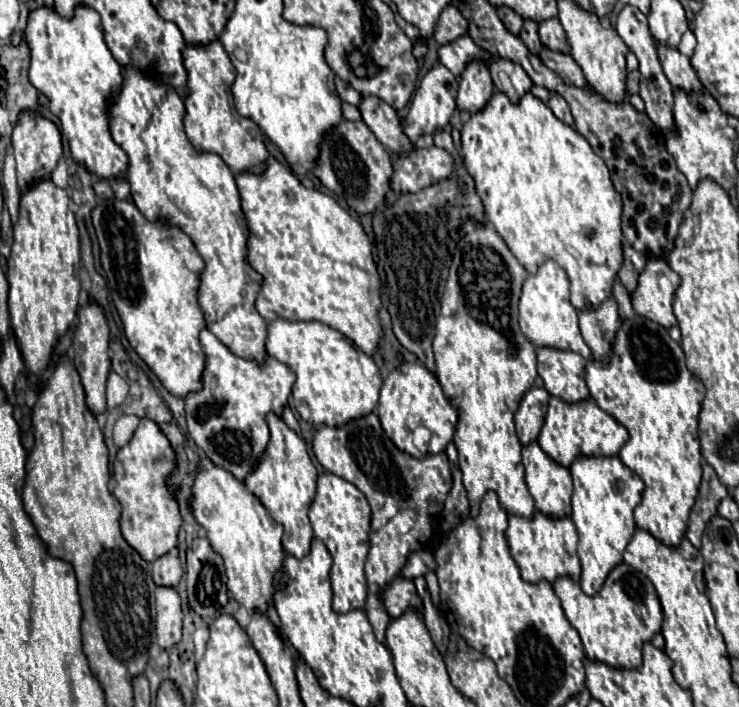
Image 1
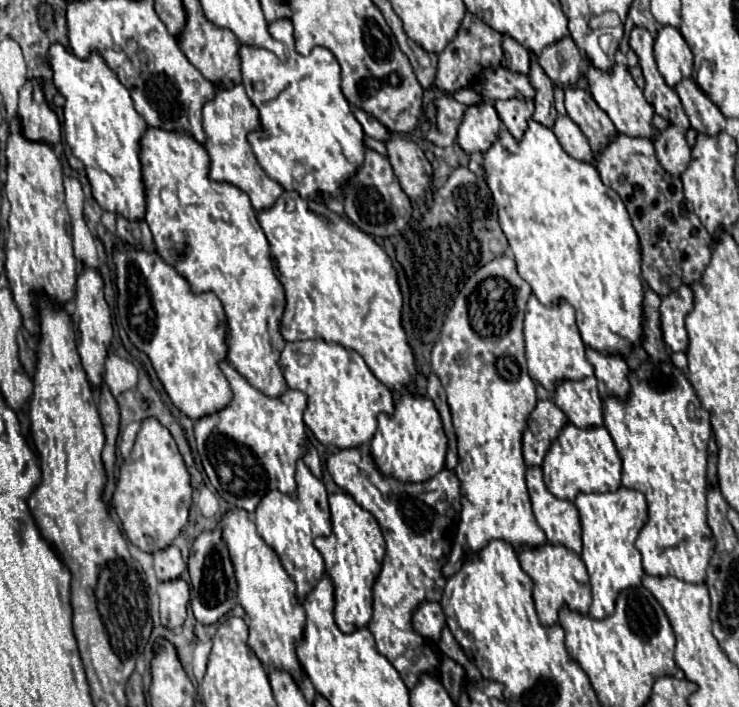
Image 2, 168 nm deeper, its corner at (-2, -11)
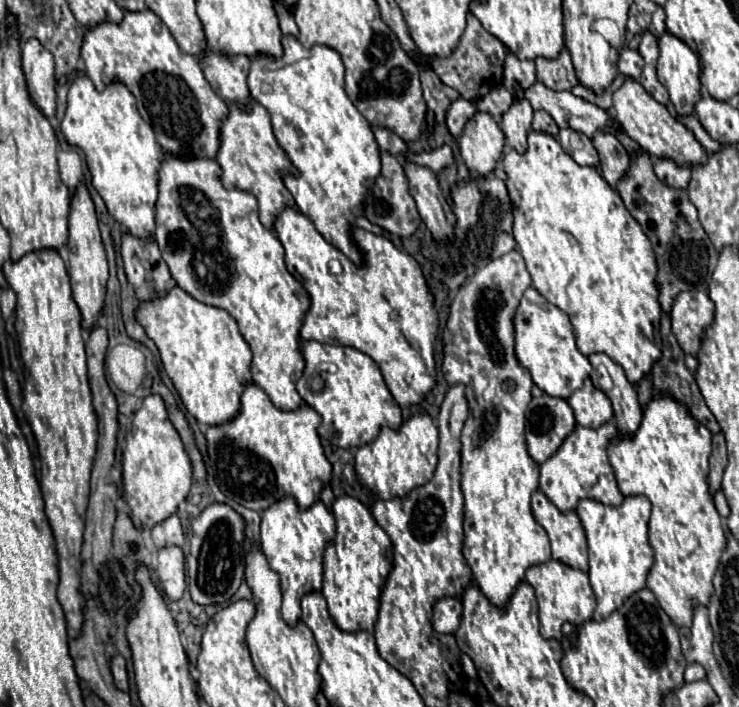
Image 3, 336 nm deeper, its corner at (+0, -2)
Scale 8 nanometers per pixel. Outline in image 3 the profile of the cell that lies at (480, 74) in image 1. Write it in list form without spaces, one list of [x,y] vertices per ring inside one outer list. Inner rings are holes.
[[[476,111],[466,123],[458,147],[468,169],[474,169],[480,175],[490,175],[504,149],[504,133],[490,113]]]

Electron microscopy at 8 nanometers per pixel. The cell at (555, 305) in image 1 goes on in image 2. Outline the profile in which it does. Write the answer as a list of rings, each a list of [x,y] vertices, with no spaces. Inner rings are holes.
[[[532,294],[526,306],[524,318],[524,338],[526,338],[526,360],[528,360],[528,374],[532,380],[542,384],[550,394],[562,380],[582,380],[594,374],[592,364],[586,360],[586,346],[580,338],[578,326],[574,324],[574,308],[566,302],[558,306],[544,306]]]

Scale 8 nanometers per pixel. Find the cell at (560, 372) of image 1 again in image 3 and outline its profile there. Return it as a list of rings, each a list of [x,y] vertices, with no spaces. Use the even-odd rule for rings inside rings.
[[[584,379],[584,387],[574,391],[566,401],[574,409],[576,423],[582,427],[600,427],[600,423],[608,423],[614,417],[610,399],[590,379]]]

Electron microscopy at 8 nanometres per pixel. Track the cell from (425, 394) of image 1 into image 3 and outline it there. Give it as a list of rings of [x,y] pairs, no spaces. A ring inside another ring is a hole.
[[[426,411],[410,415],[398,429],[382,427],[372,443],[366,443],[356,453],[356,473],[364,487],[382,499],[404,497],[414,487],[428,483],[436,469],[438,429]]]

